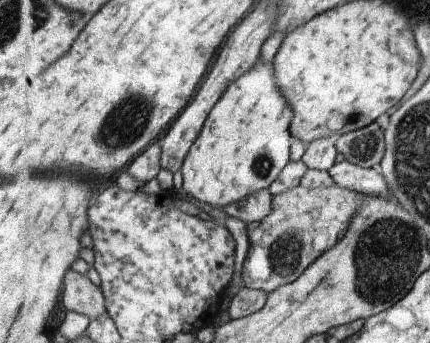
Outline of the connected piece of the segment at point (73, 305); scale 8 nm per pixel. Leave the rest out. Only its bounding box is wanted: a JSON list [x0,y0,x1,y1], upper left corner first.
[61,270,108,321]

